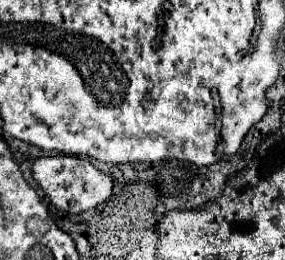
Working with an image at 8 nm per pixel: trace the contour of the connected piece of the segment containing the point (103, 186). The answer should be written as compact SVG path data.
M47 156L47 158L37 158L33 162L33 178L41 186L41 190L49 196L49 200L65 212L79 214L85 212L101 202L105 202L111 196L113 180L99 172L89 160L79 158L79 156Z

